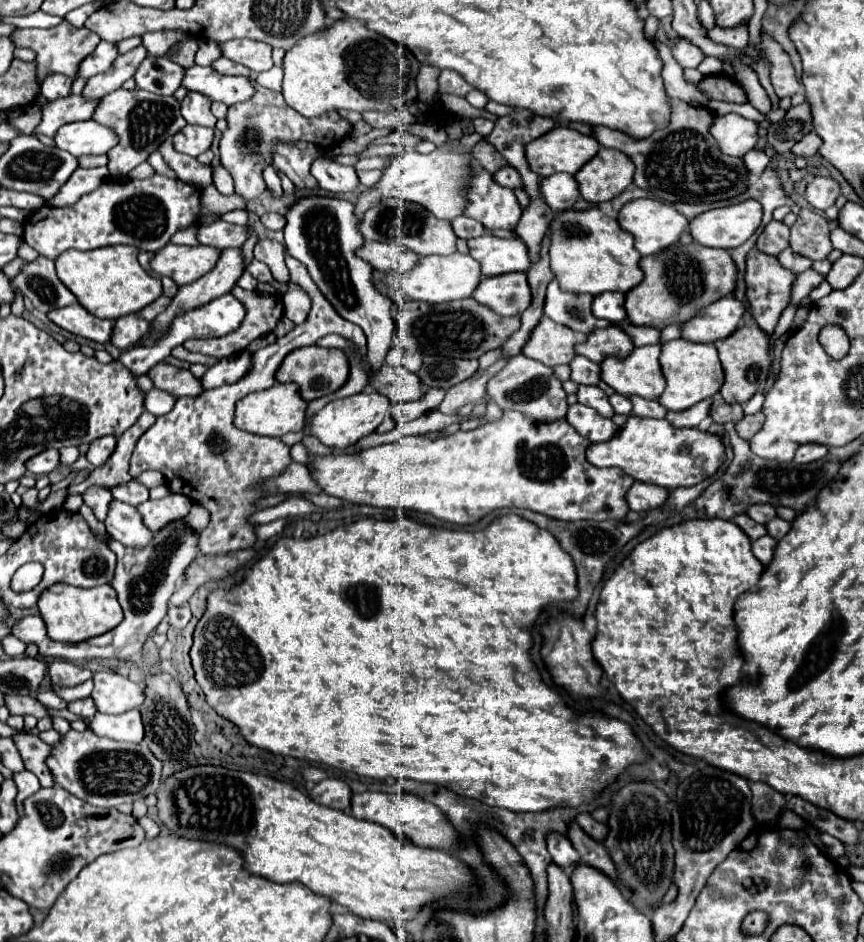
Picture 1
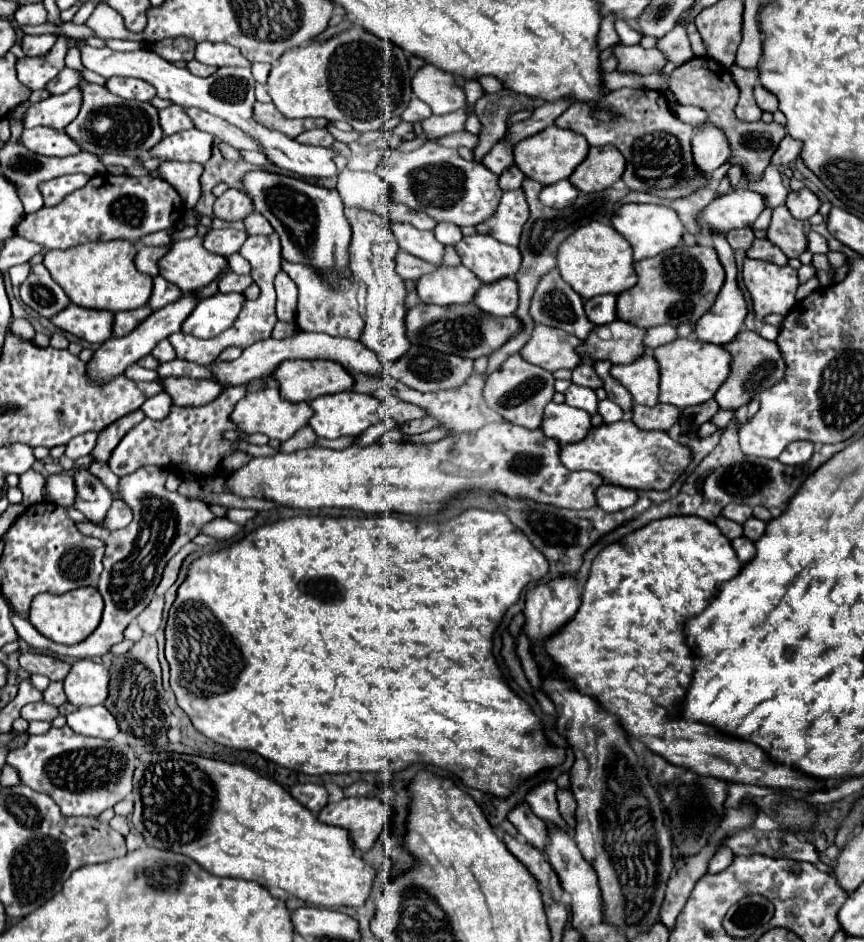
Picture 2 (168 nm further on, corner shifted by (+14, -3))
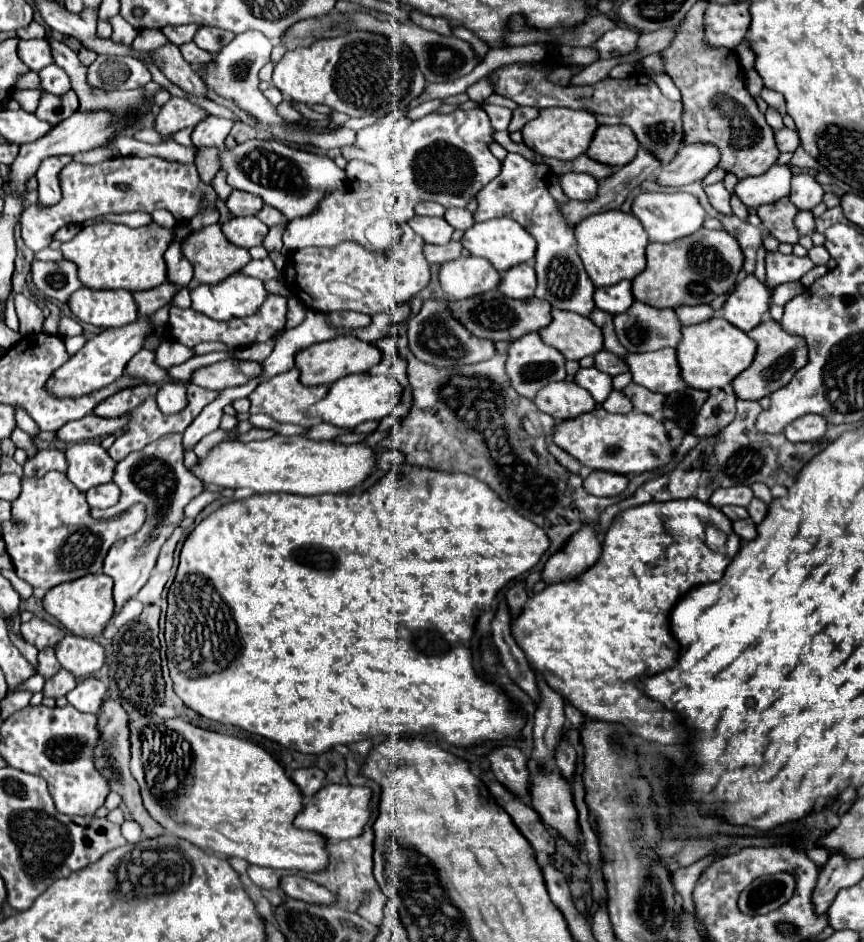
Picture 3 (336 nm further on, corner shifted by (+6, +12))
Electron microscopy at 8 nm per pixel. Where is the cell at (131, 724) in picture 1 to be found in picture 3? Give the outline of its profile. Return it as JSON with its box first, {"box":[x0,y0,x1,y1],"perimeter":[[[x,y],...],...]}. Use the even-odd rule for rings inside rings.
{"box":[67,677,107,715],"perimeter":[[[93,677],[81,681],[73,691],[67,693],[69,705],[79,709],[81,713],[93,713],[93,715],[101,713],[101,701],[105,701],[105,697],[107,697],[107,685]]]}

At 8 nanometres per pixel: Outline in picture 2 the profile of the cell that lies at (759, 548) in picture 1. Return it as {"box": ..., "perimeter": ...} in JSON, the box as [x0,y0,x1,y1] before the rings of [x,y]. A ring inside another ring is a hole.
{"box":[731,536,757,564],"perimeter":[[[745,536],[735,538],[731,544],[733,544],[733,548],[735,548],[735,552],[737,552],[737,556],[739,556],[739,560],[743,564],[747,564],[755,556],[755,552],[757,552],[755,550],[755,544],[751,540],[745,540]]]}

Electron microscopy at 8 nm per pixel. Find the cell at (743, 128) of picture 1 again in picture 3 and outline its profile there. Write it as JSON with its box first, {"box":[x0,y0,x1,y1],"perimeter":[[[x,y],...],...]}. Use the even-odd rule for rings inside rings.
{"box":[657,143,721,187],"perimeter":[[[691,143],[685,145],[677,157],[663,167],[663,173],[657,177],[661,185],[681,187],[693,181],[701,181],[711,169],[717,167],[721,155],[717,145],[709,143]]]}

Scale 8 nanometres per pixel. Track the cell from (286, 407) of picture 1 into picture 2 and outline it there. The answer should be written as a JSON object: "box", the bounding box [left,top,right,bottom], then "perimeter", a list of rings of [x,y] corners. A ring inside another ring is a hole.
{"box":[231,386,313,440],"perimeter":[[[269,386],[261,392],[253,392],[245,398],[241,398],[235,404],[235,410],[231,414],[231,420],[237,424],[239,430],[247,432],[247,434],[265,434],[269,438],[277,438],[277,440],[289,440],[297,430],[301,430],[303,426],[307,426],[309,418],[313,416],[313,410],[307,402],[289,402],[283,400],[279,396],[279,388],[277,386]]]}

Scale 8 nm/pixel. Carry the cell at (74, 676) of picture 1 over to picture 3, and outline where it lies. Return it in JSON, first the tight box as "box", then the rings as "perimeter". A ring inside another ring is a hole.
{"box":[21,617,65,651],"perimeter":[[[33,617],[29,623],[21,623],[21,637],[25,641],[29,641],[33,647],[37,647],[37,651],[41,651],[47,647],[55,649],[57,641],[61,641],[61,637],[65,637],[65,631],[47,621]]]}

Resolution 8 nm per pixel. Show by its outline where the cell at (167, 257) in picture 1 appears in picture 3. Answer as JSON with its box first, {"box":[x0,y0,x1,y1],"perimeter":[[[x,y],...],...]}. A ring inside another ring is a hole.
{"box":[181,223,251,285],"perimeter":[[[219,223],[193,231],[185,239],[185,245],[181,245],[181,253],[185,253],[193,265],[193,279],[207,285],[223,281],[251,261],[247,249],[237,247],[225,239]]]}

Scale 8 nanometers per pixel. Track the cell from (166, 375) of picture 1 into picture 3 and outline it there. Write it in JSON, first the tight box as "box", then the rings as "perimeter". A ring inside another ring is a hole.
{"box":[191,359,261,391],"perimeter":[[[229,359],[229,361],[219,361],[219,363],[197,369],[191,377],[191,383],[199,385],[199,387],[205,387],[205,389],[223,391],[227,387],[243,385],[245,381],[257,377],[259,373],[261,373],[259,363]]]}

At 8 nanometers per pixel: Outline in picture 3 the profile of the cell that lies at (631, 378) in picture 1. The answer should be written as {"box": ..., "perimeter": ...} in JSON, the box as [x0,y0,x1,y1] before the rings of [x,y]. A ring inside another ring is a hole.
{"box":[627,349,685,393],"perimeter":[[[659,349],[653,353],[631,353],[627,365],[633,373],[633,381],[657,393],[673,393],[685,389],[679,375],[675,349]]]}

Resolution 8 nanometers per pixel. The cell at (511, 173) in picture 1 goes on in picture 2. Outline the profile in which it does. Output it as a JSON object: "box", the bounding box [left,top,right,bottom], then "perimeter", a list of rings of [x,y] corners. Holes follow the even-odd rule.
{"box":[481,140,513,174],"perimeter":[[[497,140],[495,146],[483,156],[481,160],[491,172],[501,174],[513,164],[513,144],[507,144],[505,140]]]}

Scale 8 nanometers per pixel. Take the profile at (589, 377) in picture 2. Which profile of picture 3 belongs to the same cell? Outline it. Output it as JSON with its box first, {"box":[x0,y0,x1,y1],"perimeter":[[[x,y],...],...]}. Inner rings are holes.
{"box":[593,351,627,377],"perimeter":[[[599,351],[599,353],[593,355],[593,359],[595,359],[595,367],[601,369],[601,371],[605,371],[605,373],[611,375],[611,377],[627,371],[627,363],[625,363],[625,361],[619,361],[619,357],[615,357],[613,353]]]}

